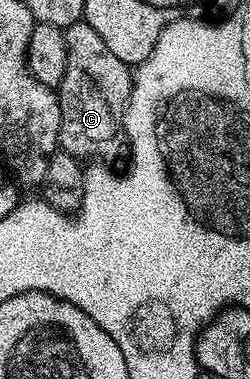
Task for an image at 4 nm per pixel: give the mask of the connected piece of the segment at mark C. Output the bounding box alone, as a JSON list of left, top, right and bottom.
[58,21,132,160]

